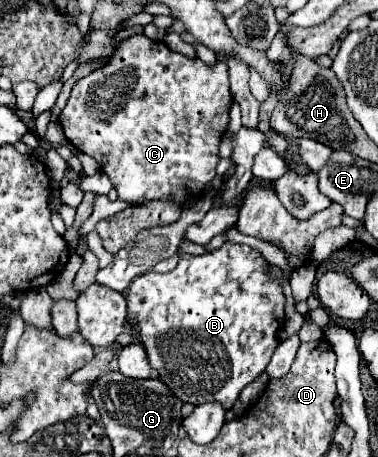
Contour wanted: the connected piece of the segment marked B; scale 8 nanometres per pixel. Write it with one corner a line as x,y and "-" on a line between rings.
226,241
214,253
206,253
206,255
198,255
198,257
196,255
180,255
178,267
174,271
166,273
166,275
158,275
154,271
148,271
148,273
136,277
126,291
126,299
128,299
128,321
134,327
134,331
138,333
136,337
146,347
148,357
150,357
150,365
154,365
154,369
160,373
160,379
172,389
172,393
176,397
180,397
184,403
192,403
192,405
218,401
220,405
224,405
224,409
232,409
240,391
266,371
268,361
270,361
274,349
280,343
278,341
278,331
284,327
284,303
286,303
286,299
284,299
284,289
282,289
280,279
272,277
272,273
268,269
268,261
262,257
262,253
258,249
254,249
250,245
230,243
230,241

